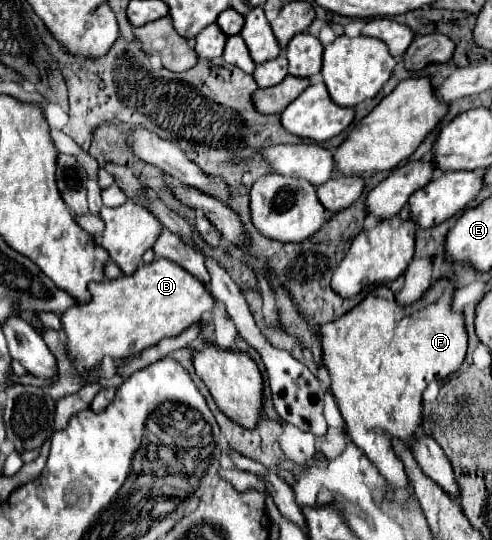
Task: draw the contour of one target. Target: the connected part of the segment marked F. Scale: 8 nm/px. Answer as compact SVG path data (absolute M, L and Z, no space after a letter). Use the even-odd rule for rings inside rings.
M439 278L417 302L413 302L413 304L409 304L409 306L403 306L403 304L397 302L395 294L393 294L387 286L377 286L377 288L375 288L371 294L367 294L349 314L341 316L341 318L335 320L335 322L329 322L329 324L319 326L319 328L321 328L319 332L323 334L325 368L327 368L329 376L331 376L331 390L333 390L333 394L335 394L335 398L337 398L339 410L341 410L343 420L345 420L345 424L347 424L347 432L349 432L353 444L355 444L357 448L361 448L361 450L377 464L379 472L381 472L381 474L387 478L387 482L389 482L391 486L395 486L395 488L407 486L407 474L405 474L405 470L403 470L401 460L395 456L395 452L393 452L393 448L391 448L391 438L401 438L403 442L409 442L409 438L411 438L415 432L419 432L419 424L421 424L421 394L423 394L425 386L427 386L431 380L443 380L443 378L447 378L447 376L449 376L451 372L455 372L455 370L463 364L463 360L465 360L465 352L467 352L465 316L463 316L463 312L455 312L455 310L453 310L453 306L451 306L451 304L453 304L453 294L455 294L455 284L453 284L453 280L449 280L449 278Z

